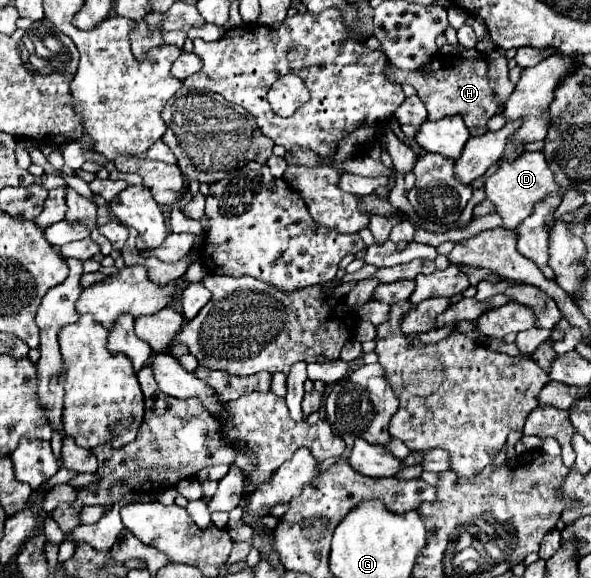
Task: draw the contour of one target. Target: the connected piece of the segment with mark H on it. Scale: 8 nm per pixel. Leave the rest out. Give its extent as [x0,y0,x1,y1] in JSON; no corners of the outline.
[388,60,502,136]

